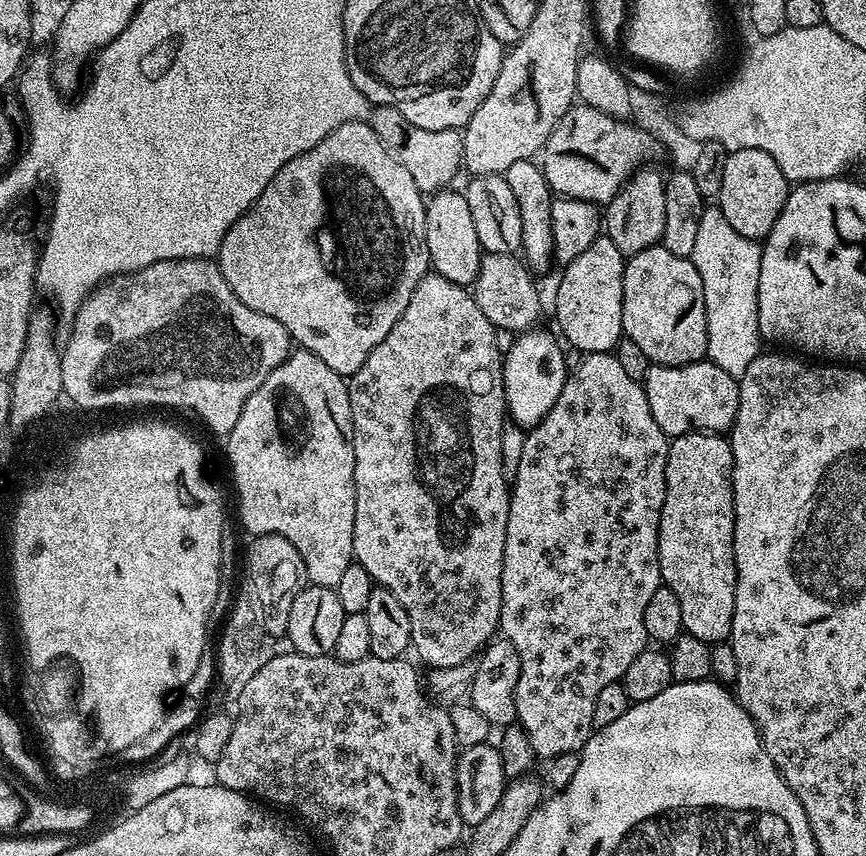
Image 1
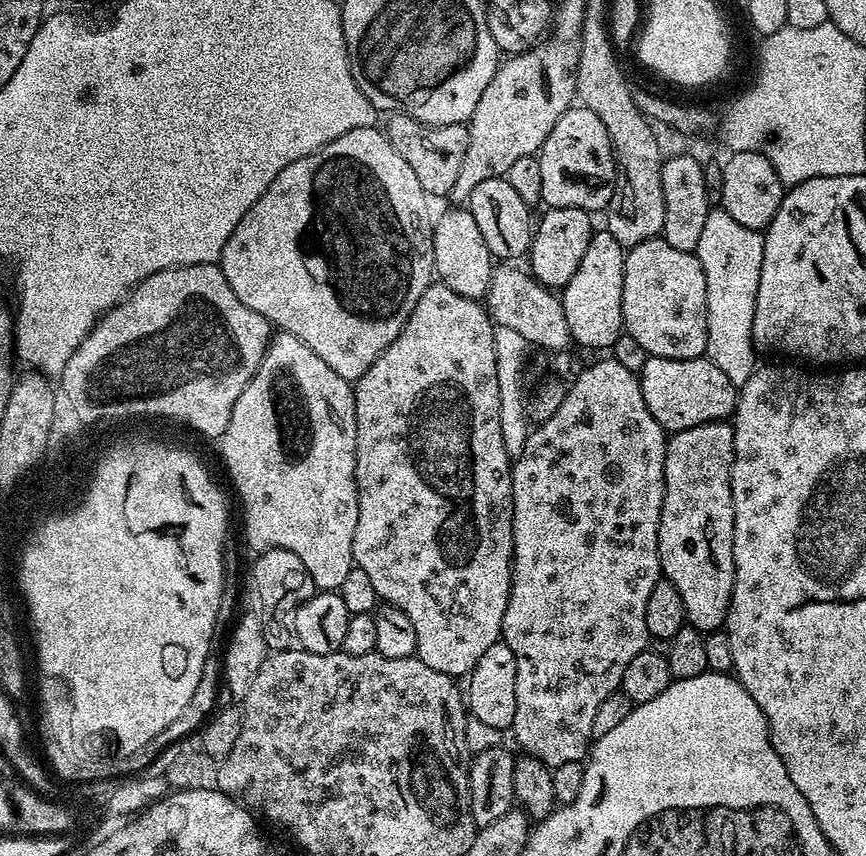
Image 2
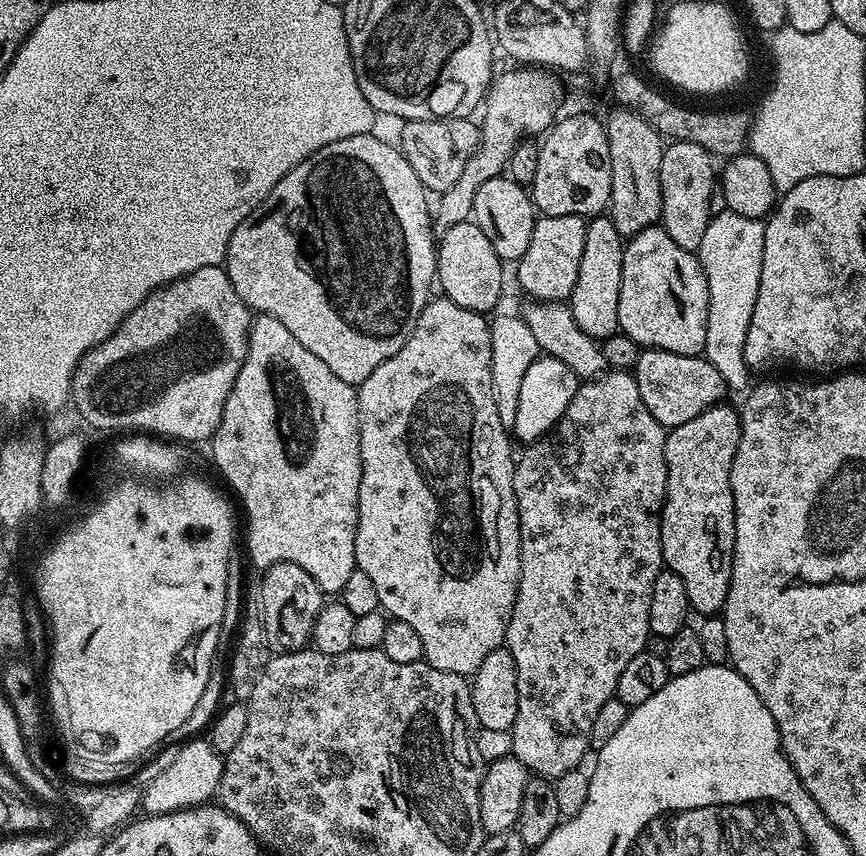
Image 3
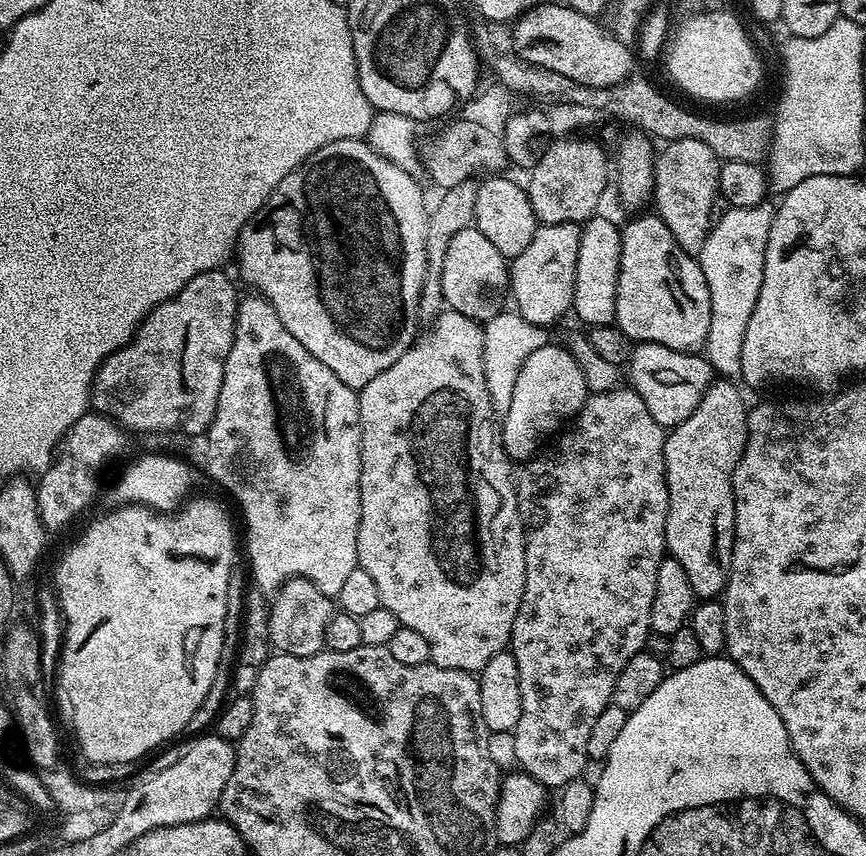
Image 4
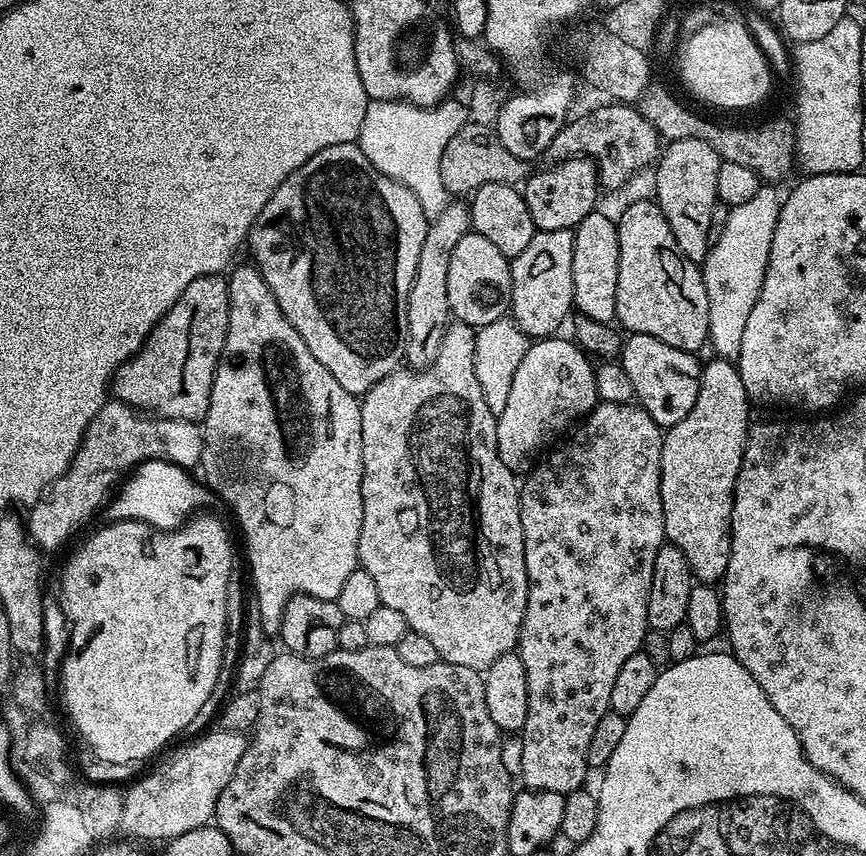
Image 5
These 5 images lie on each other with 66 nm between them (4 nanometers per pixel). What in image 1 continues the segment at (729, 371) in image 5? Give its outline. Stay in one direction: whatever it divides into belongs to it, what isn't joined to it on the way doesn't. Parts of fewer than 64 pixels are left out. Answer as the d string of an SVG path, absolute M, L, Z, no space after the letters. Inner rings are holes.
M683 432L675 437L668 445L668 457L666 458L666 498L662 502L662 514L660 515L660 529L658 530L658 562L660 563L660 578L663 587L674 590L674 598L678 598L678 606L682 606L682 626L684 632L694 638L702 638L702 642L716 645L723 644L732 635L732 623L734 622L734 594L736 593L736 563L734 562L734 510L732 509L732 441L727 435L714 432Z

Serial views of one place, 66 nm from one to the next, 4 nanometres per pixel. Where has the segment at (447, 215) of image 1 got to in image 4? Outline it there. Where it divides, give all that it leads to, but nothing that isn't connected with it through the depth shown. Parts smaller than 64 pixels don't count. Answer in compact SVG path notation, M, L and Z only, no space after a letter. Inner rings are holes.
M475 226L458 230L458 234L450 238L450 250L446 250L446 258L442 262L440 285L444 303L451 311L466 314L466 318L477 322L487 322L493 320L499 312L505 311L510 296L510 264L502 254L498 254L490 238L486 238L486 234L482 234Z

